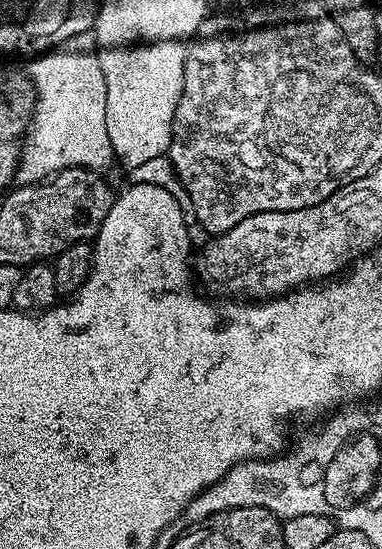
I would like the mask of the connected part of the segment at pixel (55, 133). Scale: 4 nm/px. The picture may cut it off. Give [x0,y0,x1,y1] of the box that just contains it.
[16,31,114,184]

